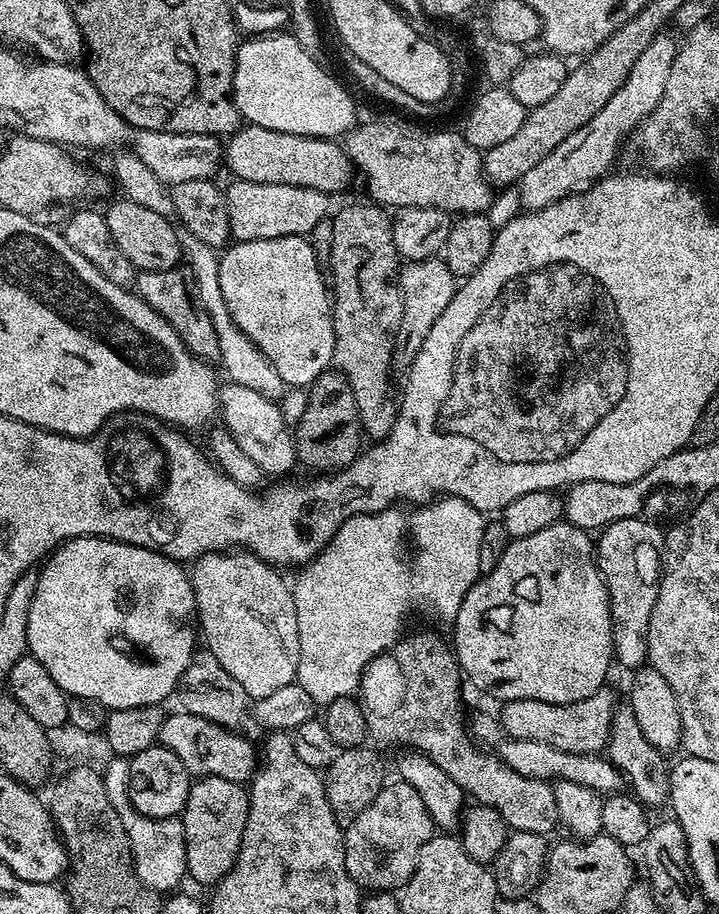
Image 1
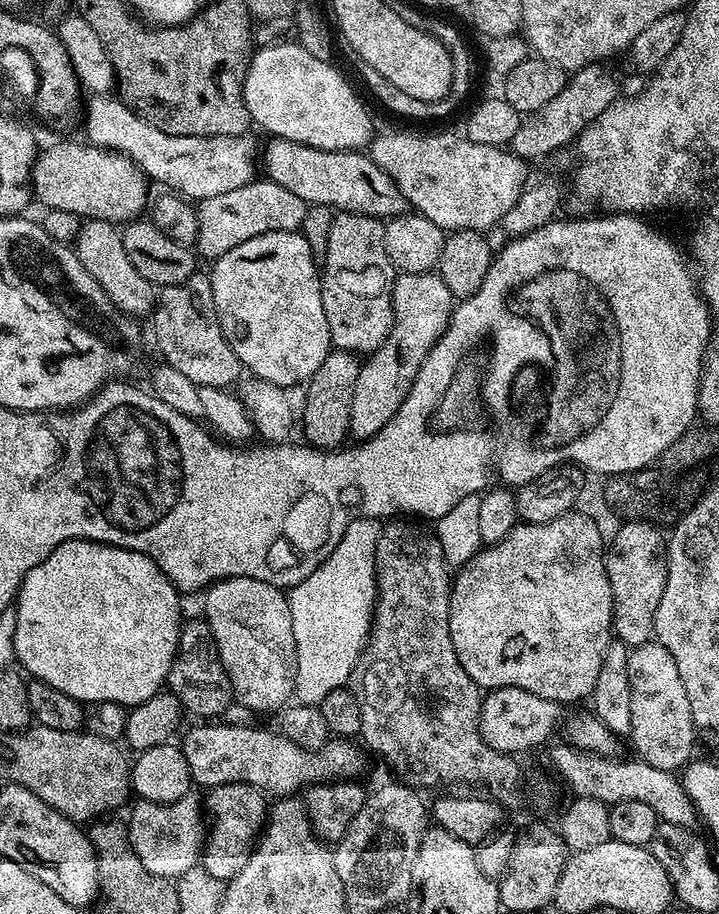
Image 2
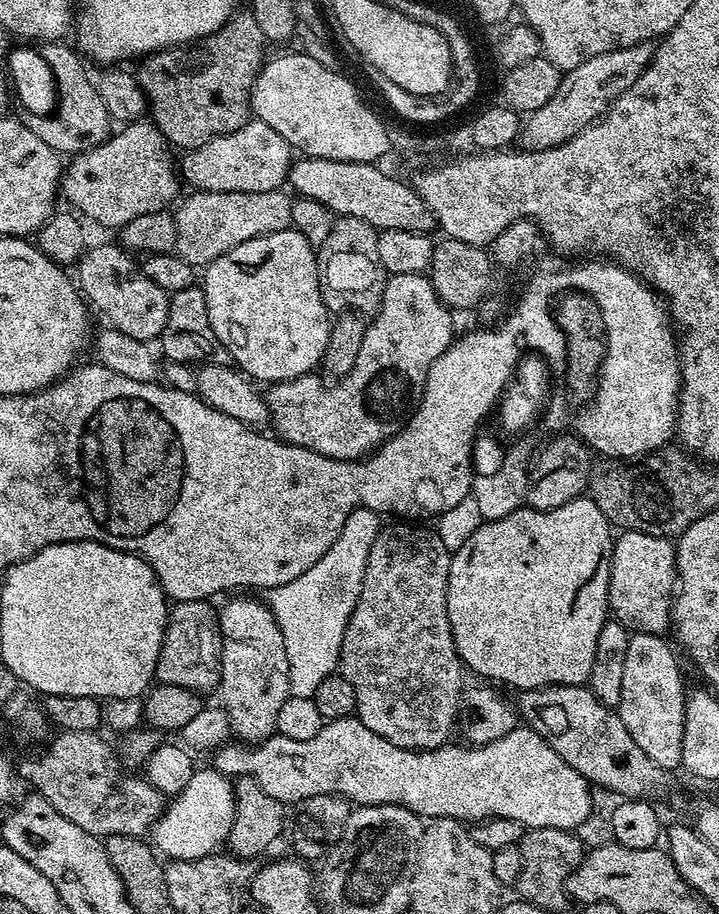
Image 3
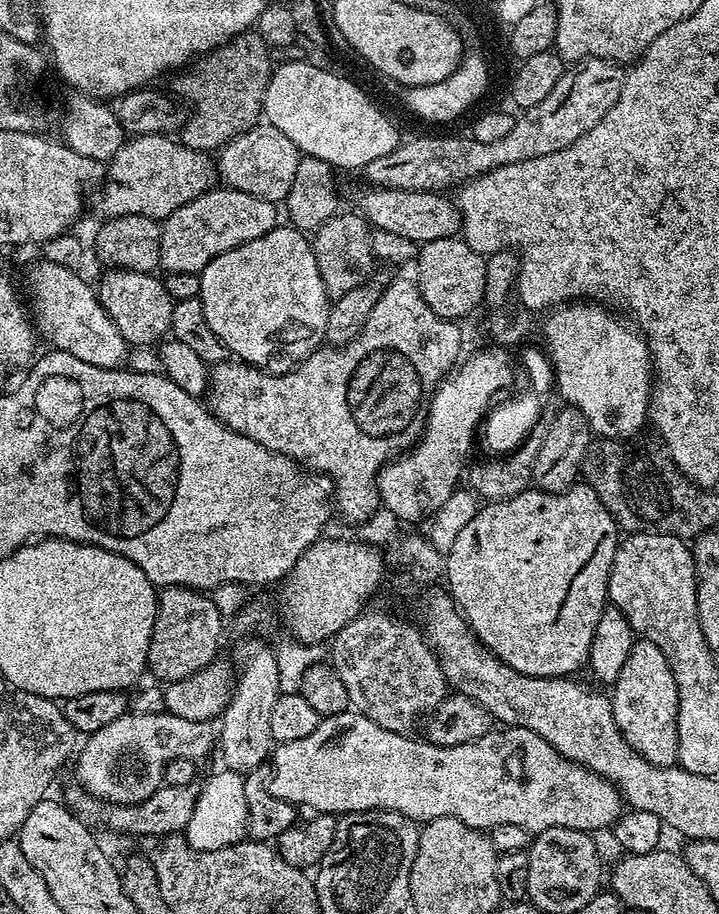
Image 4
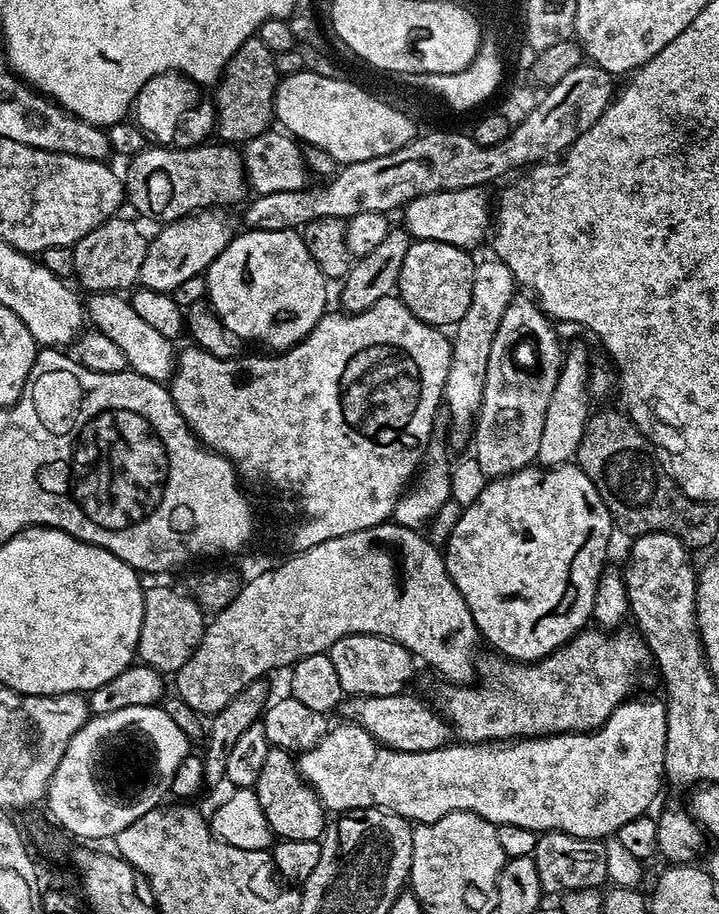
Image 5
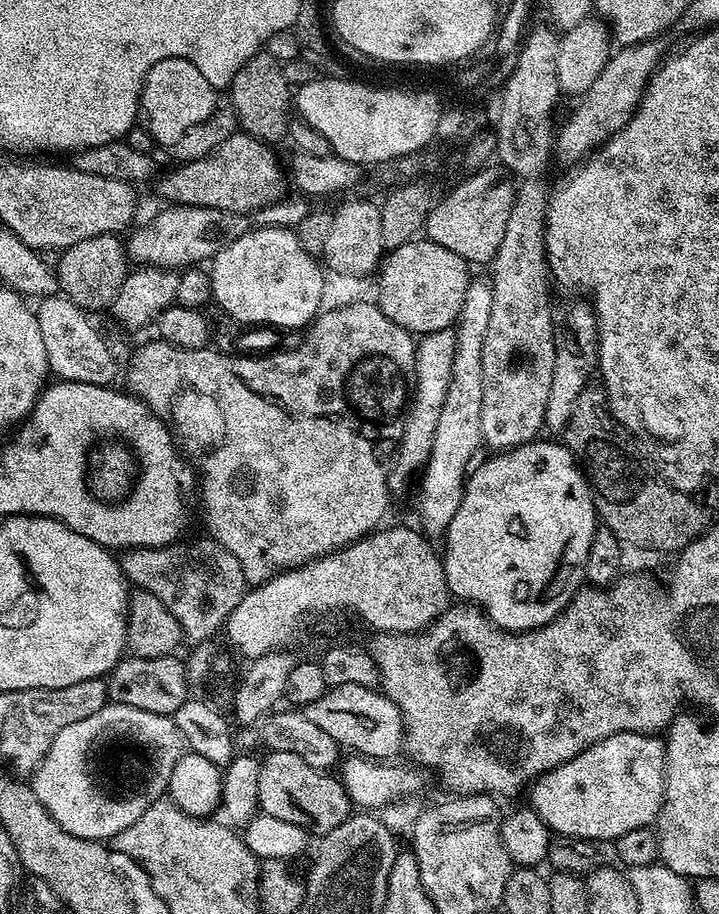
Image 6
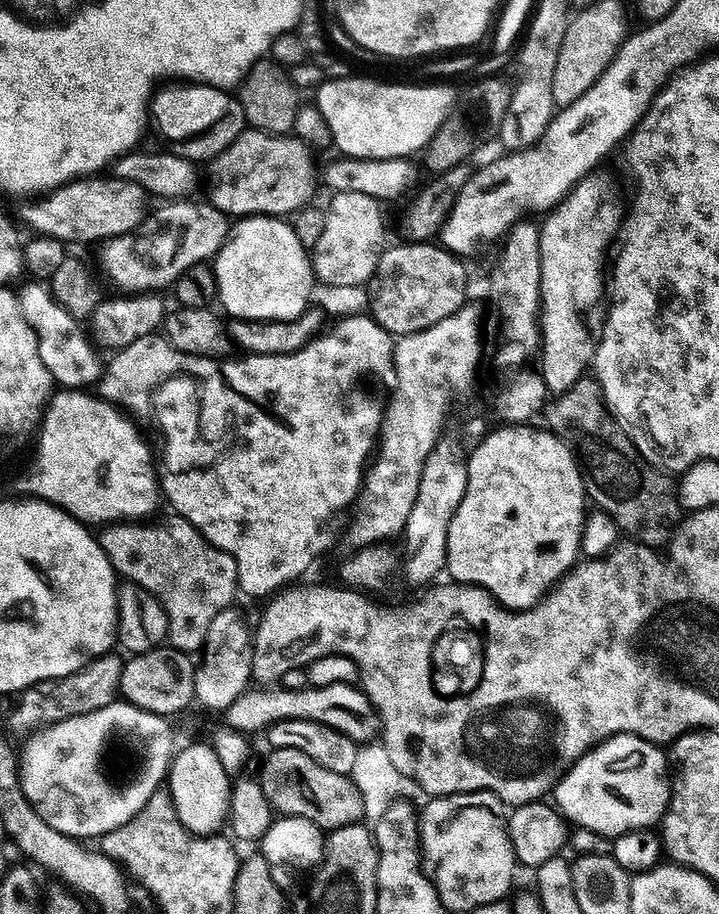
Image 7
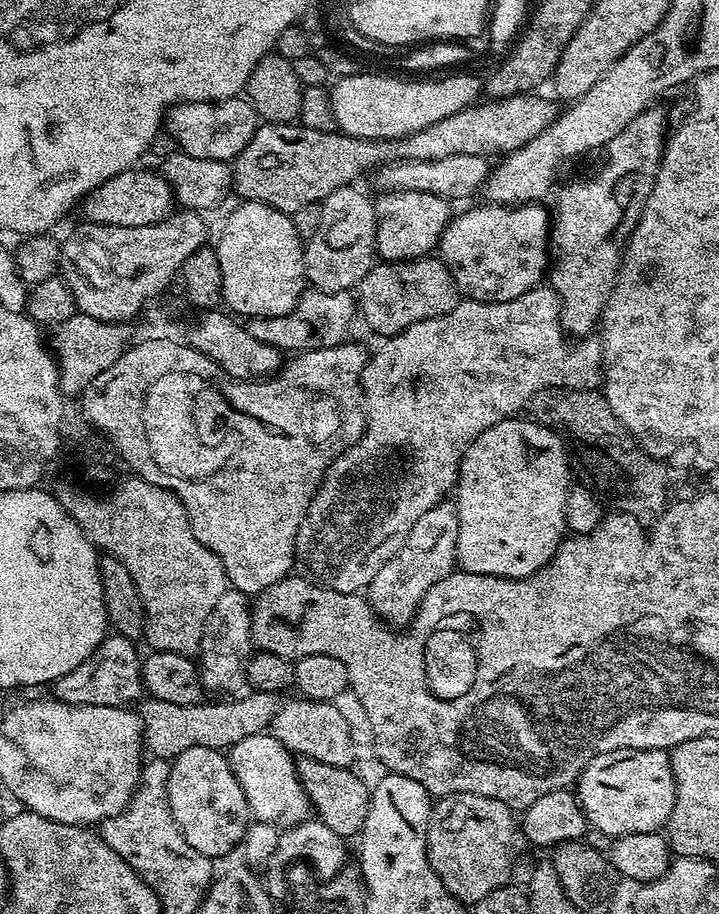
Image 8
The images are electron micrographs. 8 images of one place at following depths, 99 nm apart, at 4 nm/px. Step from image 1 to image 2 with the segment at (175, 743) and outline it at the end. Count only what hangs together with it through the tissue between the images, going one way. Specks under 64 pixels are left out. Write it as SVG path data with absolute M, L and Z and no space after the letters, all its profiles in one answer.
M196 722L179 741L190 766L193 785L207 790L223 784L249 784L265 794L296 794L313 784L329 780L359 777L364 768L365 753L348 738L332 738L318 749L309 750L290 742L279 731L267 732L259 726L234 726L223 722Z

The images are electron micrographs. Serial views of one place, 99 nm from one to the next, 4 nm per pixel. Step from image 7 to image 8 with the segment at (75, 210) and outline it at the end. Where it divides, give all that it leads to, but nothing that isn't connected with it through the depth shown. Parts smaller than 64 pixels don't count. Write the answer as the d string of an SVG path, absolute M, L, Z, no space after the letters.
M141 166L127 168L122 174L114 174L102 186L98 186L89 196L84 197L83 219L90 224L109 224L110 226L150 226L162 222L174 211L172 187L164 181L159 171L147 172Z

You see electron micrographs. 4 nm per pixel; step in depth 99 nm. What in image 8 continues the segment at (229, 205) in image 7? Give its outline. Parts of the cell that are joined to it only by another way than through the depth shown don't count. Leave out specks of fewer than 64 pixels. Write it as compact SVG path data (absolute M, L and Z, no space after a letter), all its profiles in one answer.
M517 94L507 96L505 100L489 99L488 104L477 102L397 140L367 140L347 136L345 132L339 130L335 132L310 130L299 122L291 124L264 122L257 127L254 138L250 138L250 142L236 155L231 165L232 187L235 195L240 195L241 201L257 200L280 212L291 214L302 210L302 206L307 204L320 204L330 194L334 194L334 190L347 188L356 182L367 168L375 170L381 164L395 164L397 160L437 160L450 158L450 154L474 154L489 158L495 157L495 152L507 154L538 138L538 134L542 134L542 130L550 127L558 115L558 108L555 108L557 105L551 99L543 100L536 95L540 94Z

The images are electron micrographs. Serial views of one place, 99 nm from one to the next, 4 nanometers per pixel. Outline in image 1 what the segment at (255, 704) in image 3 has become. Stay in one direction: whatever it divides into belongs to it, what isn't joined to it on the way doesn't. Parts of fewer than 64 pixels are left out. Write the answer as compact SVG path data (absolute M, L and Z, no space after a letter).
M225 550L222 552L203 552L196 561L191 565L190 575L192 577L192 589L194 590L194 598L196 599L196 614L198 617L198 628L202 633L202 640L206 643L207 651L212 652L214 657L218 658L218 662L225 668L227 674L242 686L242 690L246 690L246 694L253 701L258 701L269 697L274 690L282 689L296 679L296 671L298 670L298 658L300 657L300 643L298 642L298 610L294 610L294 598L292 597L292 589L289 581L284 581L279 576L277 569L273 565L268 564L262 558L258 558L252 552L243 550Z

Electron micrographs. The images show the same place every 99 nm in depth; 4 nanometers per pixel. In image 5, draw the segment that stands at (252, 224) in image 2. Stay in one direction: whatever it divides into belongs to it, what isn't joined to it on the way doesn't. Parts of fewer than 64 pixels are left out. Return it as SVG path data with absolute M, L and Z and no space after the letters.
M201 210L185 216L183 220L165 223L161 227L164 229L148 241L139 283L155 292L170 294L181 282L186 282L186 278L207 273L209 266L216 261L218 254L222 254L222 250L226 250L234 235L232 224L224 212L227 211Z

